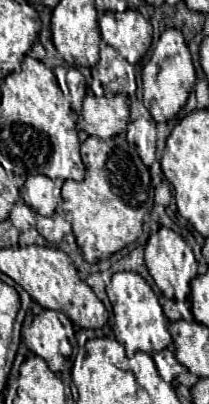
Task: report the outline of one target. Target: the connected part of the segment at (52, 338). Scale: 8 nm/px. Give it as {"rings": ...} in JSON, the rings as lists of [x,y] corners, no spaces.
{"rings":[[[44,309],[34,317],[32,325],[22,337],[26,347],[40,355],[54,373],[63,371],[64,364],[73,353],[75,330],[72,322],[60,311]]]}

